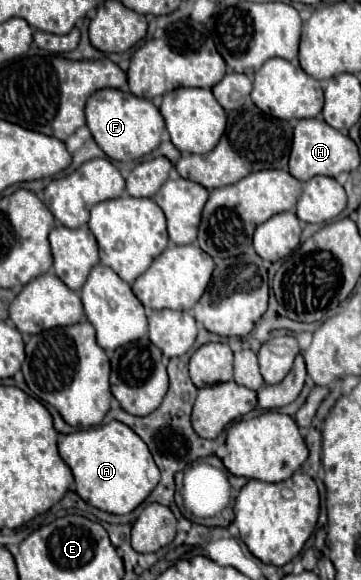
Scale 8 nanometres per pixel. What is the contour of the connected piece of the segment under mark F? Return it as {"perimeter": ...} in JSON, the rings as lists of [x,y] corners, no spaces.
{"perimeter":[[[100,89],[88,99],[86,125],[98,147],[114,161],[134,161],[152,153],[164,131],[164,119],[152,101],[120,89]]]}

